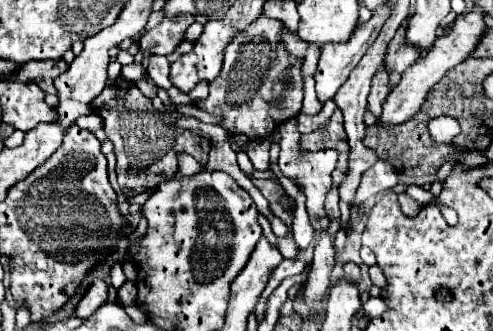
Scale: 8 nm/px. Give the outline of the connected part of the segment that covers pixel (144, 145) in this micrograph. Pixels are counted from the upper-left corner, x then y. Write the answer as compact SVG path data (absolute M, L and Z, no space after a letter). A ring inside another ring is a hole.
M122 75L116 77L114 81L108 81L102 95L92 101L91 108L94 115L102 117L106 135L114 143L118 183L130 189L134 195L158 185L160 179L164 181L172 179L180 151L192 155L202 167L208 161L208 153L212 147L210 141L194 131L180 129L176 125L174 115L156 111L152 101L140 93L136 83L126 81ZM126 95L128 95L128 103L120 103Z

